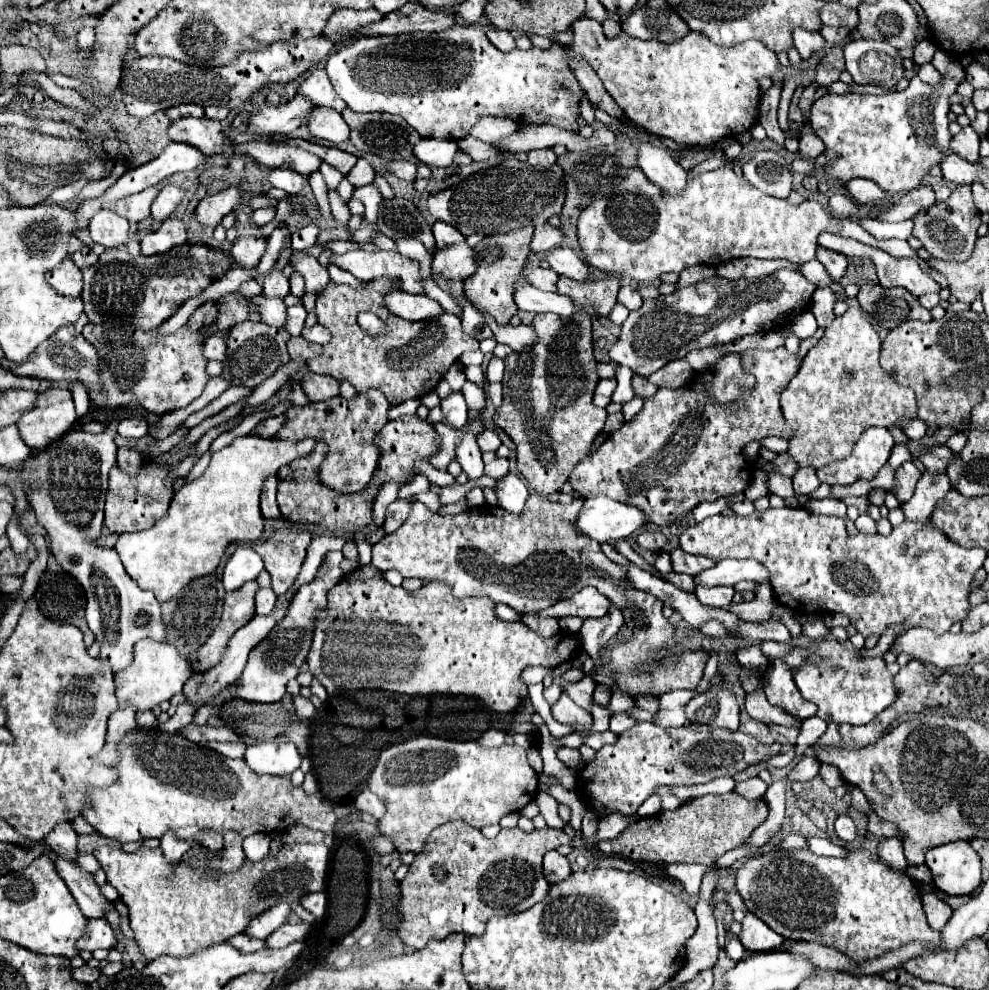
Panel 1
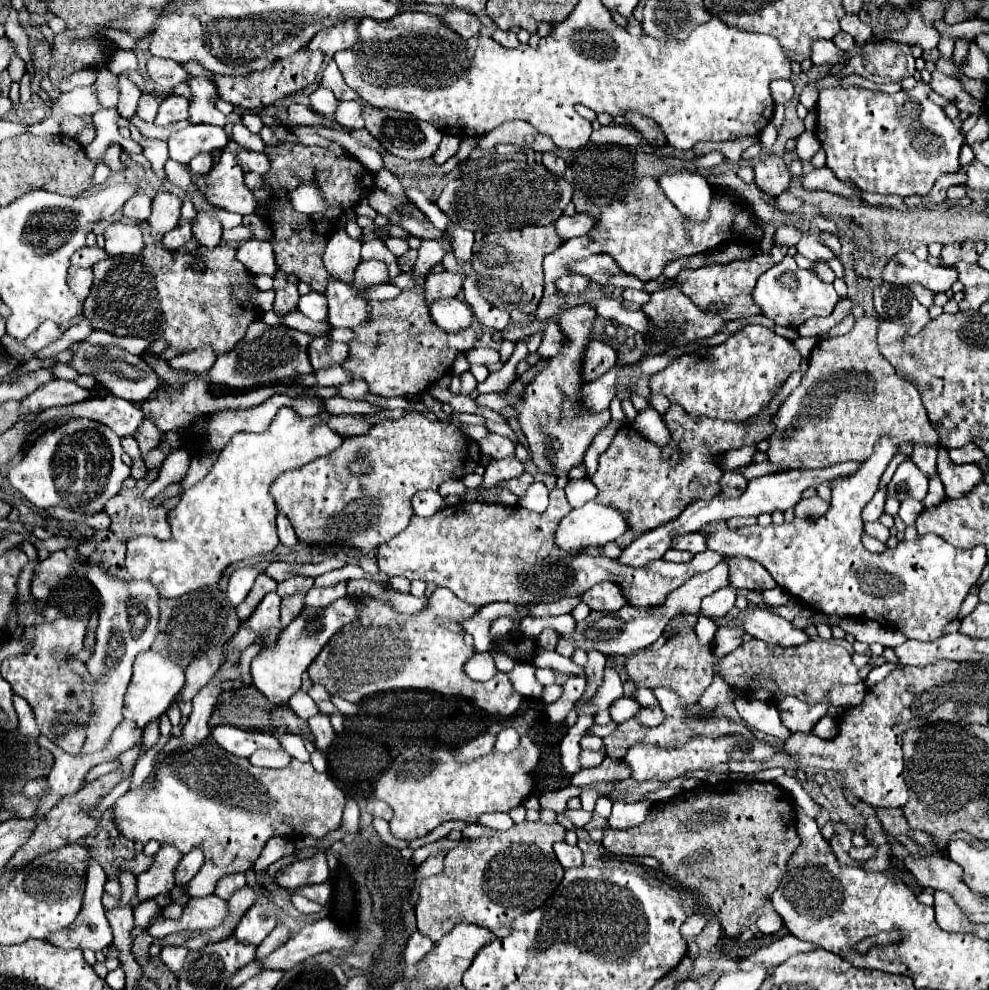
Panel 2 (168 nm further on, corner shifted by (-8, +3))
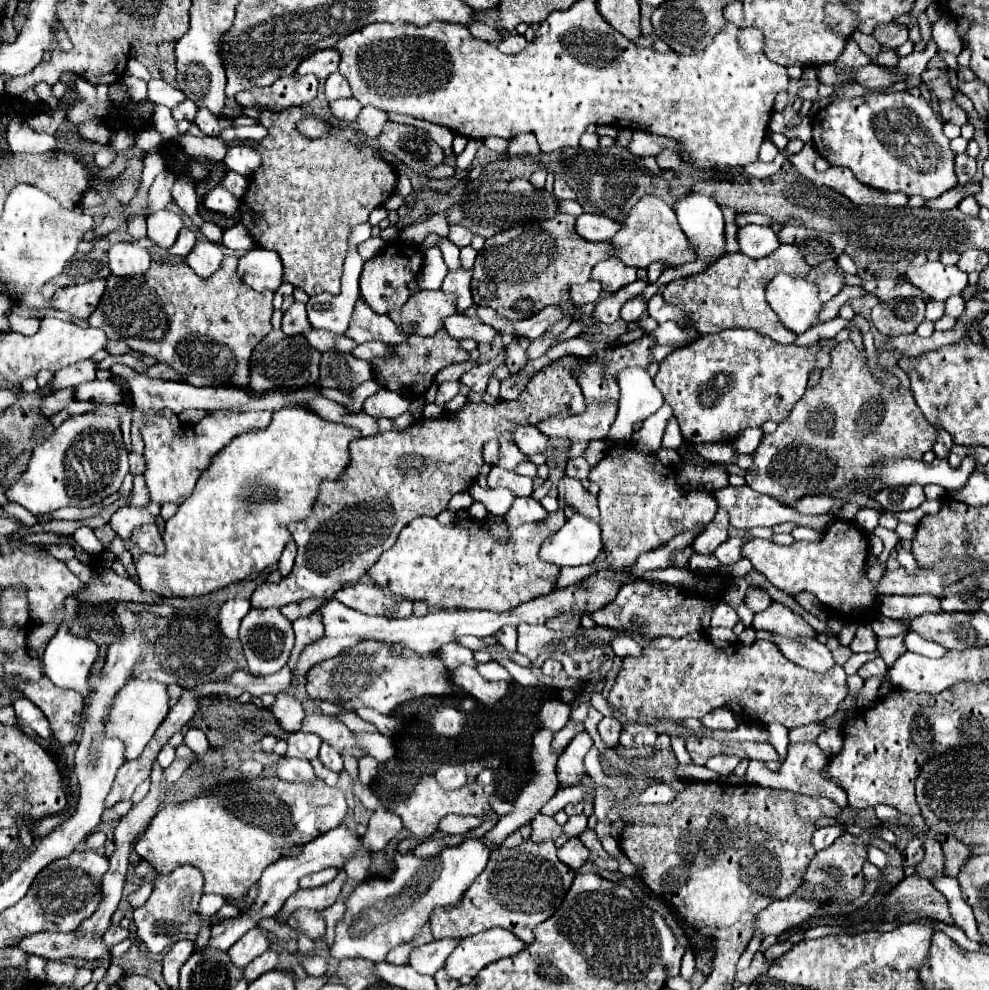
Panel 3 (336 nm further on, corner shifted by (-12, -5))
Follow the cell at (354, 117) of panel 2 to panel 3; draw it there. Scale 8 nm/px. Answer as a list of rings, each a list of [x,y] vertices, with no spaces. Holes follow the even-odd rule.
[[[364,106],[362,112],[358,114],[358,130],[366,138],[376,138],[382,132],[382,126],[388,122],[388,114],[384,110],[378,110],[374,106]]]

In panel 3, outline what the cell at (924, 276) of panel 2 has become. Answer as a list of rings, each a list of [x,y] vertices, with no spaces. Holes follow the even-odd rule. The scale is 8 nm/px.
[[[926,262],[924,266],[906,270],[910,284],[924,290],[934,300],[946,300],[960,294],[968,286],[968,274],[958,266],[944,266],[942,262]]]

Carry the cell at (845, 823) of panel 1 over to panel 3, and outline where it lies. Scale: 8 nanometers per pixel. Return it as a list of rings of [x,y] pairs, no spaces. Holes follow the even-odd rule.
[[[870,846],[870,848],[868,848],[868,860],[870,860],[874,866],[878,866],[880,870],[884,870],[886,864],[888,864],[888,856],[886,856],[882,850],[878,850],[876,846]]]

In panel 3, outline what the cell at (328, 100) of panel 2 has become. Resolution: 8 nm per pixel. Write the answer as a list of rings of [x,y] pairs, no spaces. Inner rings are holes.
[[[346,98],[346,100],[336,100],[330,104],[330,110],[336,120],[342,122],[354,122],[358,118],[358,112],[362,110],[362,104],[356,98]]]

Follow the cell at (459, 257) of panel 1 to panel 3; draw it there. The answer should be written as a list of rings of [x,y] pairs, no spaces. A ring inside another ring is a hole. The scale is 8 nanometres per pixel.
[[[420,290],[402,306],[400,326],[406,334],[430,336],[436,334],[444,326],[442,320],[454,312],[454,294],[442,290]]]

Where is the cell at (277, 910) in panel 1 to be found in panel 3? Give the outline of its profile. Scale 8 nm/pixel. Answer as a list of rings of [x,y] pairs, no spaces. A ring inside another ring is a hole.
[[[252,928],[250,932],[246,932],[230,950],[230,960],[234,962],[234,966],[238,968],[246,968],[254,958],[258,958],[260,954],[264,954],[268,950],[270,942],[264,930],[260,928]]]

